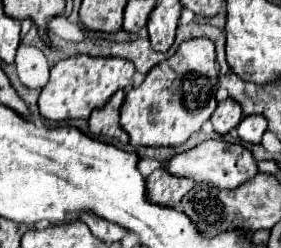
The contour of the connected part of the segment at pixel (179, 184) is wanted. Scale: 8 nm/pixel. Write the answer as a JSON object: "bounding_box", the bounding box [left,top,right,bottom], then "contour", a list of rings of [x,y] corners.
{"bounding_box":[146,166,194,206],"contour":[[[164,166],[154,170],[146,178],[146,188],[150,194],[152,202],[158,202],[162,206],[178,206],[182,196],[192,190],[194,180],[184,178],[184,176],[174,176],[170,174]]]}

